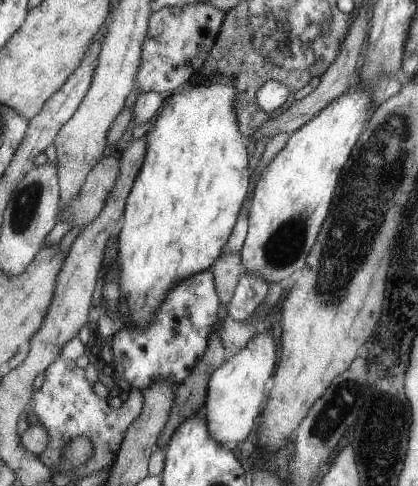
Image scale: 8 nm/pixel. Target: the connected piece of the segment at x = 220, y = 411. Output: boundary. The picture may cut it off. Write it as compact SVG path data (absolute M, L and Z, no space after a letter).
M260 329L250 342L226 360L223 366L214 372L211 388L208 388L208 404L205 408L208 432L220 444L245 440L252 429L256 416L262 410L266 380L274 374L276 368L276 342L268 330Z

